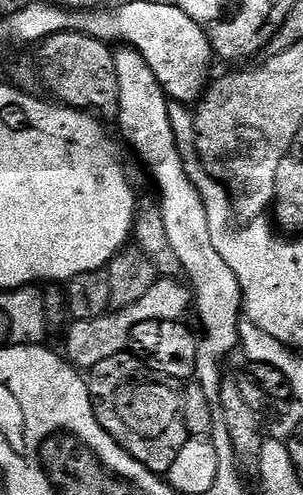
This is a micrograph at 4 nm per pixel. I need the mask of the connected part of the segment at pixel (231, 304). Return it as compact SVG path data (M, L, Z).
M122 45L114 51L114 60L116 79L119 81L117 124L122 134L120 137L123 140L125 138L136 154L149 166L149 172L159 188L158 202L167 240L170 241L171 250L179 259L182 273L186 277L189 276L187 280L193 293L195 314L197 310L203 328L197 344L194 379L212 406L212 428L209 436L219 458L220 470L221 472L233 471L237 468L238 457L234 452L234 445L231 444L227 422L223 420L221 362L233 350L236 351L240 343L242 290L239 288L239 280L236 279L235 272L224 263L223 256L220 256L215 249L215 244L212 243L206 204L177 146L168 95L138 50Z

